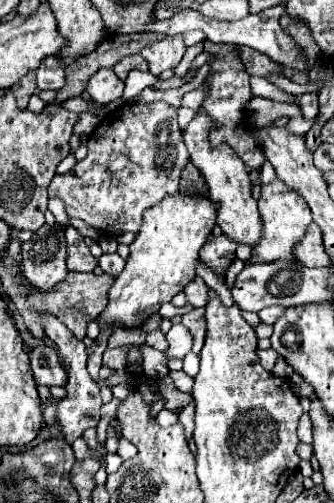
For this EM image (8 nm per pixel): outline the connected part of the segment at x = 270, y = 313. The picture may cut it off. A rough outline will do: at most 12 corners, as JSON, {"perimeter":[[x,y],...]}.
{"perimeter":[[265,307],[257,315],[263,323],[277,321],[283,311],[283,307]]}

